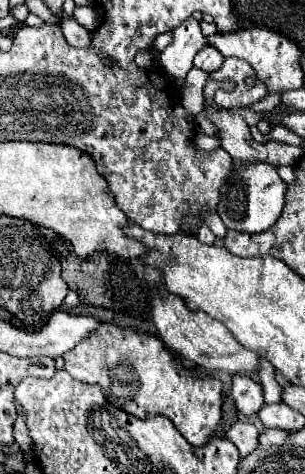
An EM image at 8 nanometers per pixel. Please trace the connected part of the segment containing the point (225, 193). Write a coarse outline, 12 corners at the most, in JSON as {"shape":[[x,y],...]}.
{"shape":[[242,163],[222,183],[228,229],[262,233],[288,187],[270,163]]}

